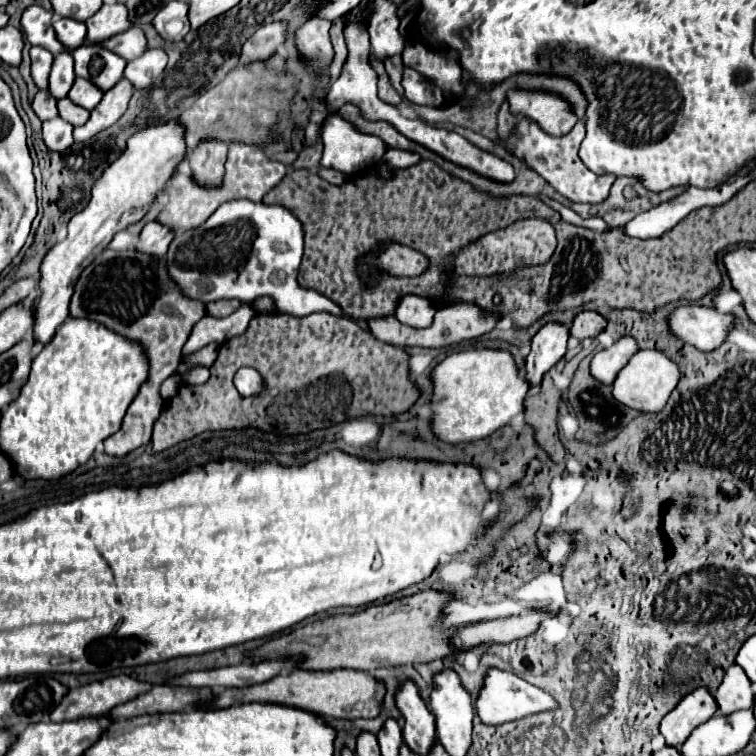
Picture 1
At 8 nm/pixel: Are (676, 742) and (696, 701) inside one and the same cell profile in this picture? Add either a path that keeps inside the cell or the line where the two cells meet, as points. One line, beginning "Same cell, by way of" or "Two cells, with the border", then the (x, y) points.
Same cell, by way of (684, 721)

